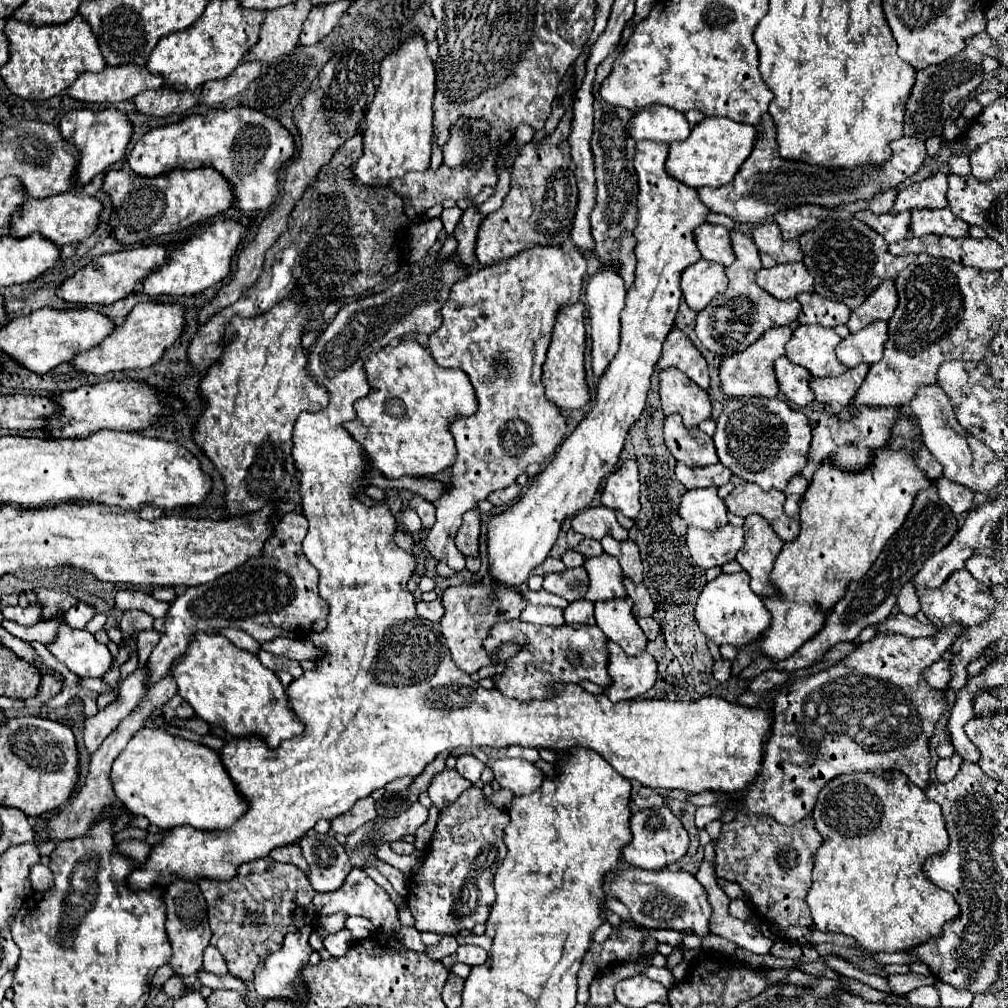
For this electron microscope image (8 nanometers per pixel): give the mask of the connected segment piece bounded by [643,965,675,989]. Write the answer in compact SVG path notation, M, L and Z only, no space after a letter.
M651 965L651 967L643 967L643 973L649 975L651 979L655 979L655 981L661 981L667 989L671 989L675 985L675 977L667 969L657 969L657 967Z

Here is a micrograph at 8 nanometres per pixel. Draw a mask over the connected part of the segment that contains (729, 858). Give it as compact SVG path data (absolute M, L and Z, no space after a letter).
M735 815L731 823L725 823L721 829L719 839L715 841L715 871L721 879L727 881L737 881L741 889L749 895L751 905L755 907L755 913L767 923L771 923L777 929L787 929L791 925L799 927L811 927L813 919L807 907L807 891L811 887L811 871L813 871L813 861L815 853L821 847L823 837L815 829L815 823L811 817L805 817L803 821L785 827L773 821L767 815Z

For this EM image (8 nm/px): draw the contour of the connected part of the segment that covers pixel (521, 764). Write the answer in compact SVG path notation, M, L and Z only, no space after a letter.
M501 757L493 765L495 781L501 787L511 789L515 795L529 795L543 783L543 773L525 759L511 759Z

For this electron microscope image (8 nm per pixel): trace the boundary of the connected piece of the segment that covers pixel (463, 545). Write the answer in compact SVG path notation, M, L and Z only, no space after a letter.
M471 509L463 515L463 527L457 531L457 549L465 557L477 557L479 555L479 509Z

